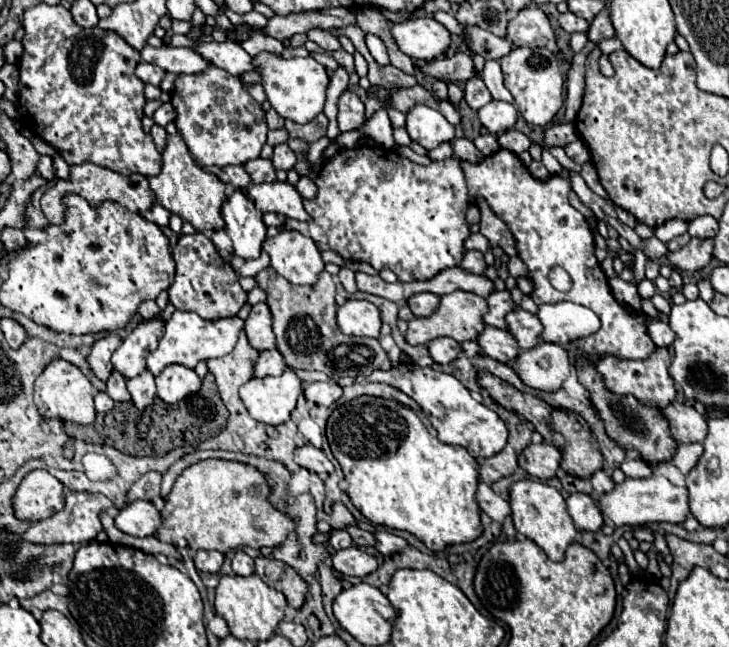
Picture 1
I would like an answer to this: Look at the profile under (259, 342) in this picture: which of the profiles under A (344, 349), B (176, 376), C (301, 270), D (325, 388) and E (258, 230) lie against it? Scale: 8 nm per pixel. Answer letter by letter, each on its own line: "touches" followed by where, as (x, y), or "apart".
A: touches (271, 323)
B: apart
C: apart
D: apart
E: apart

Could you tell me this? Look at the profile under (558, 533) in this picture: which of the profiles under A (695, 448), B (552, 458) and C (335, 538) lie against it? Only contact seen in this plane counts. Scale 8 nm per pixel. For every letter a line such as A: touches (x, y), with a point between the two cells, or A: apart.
A: apart
B: touches (536, 478)
C: apart

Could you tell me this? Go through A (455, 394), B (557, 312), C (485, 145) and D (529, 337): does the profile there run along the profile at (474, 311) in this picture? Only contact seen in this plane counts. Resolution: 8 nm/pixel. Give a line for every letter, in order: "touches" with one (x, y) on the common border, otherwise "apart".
A: apart
B: apart
C: apart
D: apart

